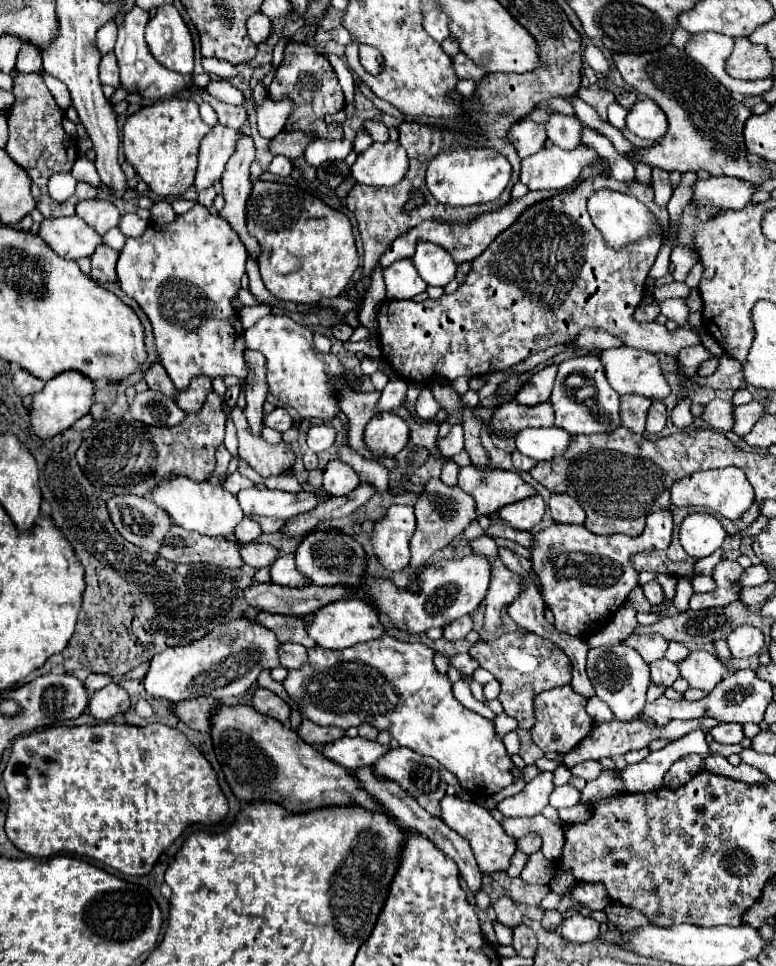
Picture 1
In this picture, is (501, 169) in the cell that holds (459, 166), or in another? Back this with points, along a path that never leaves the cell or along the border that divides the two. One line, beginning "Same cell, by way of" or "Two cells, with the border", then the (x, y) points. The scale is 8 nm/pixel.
Same cell, by way of (459, 169), (499, 163)

